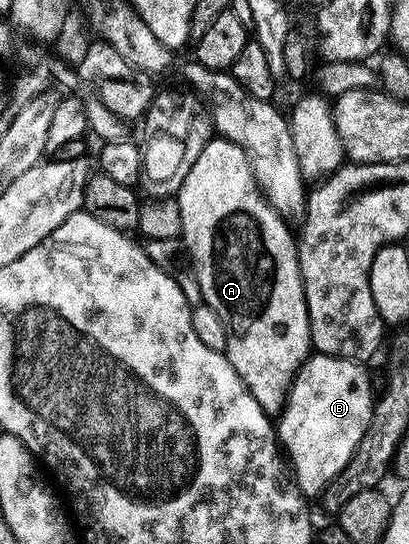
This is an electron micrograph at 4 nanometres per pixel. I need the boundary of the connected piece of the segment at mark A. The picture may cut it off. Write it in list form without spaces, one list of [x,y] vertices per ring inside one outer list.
[[[215,136],[212,139],[212,142],[203,151],[199,150],[194,155],[194,162],[189,166],[189,176],[185,176],[183,187],[177,192],[182,224],[181,242],[185,247],[186,253],[187,250],[191,253],[189,266],[194,273],[197,284],[201,288],[202,305],[213,308],[213,312],[217,312],[217,316],[227,333],[227,348],[225,353],[229,364],[237,372],[237,376],[245,384],[245,388],[253,396],[253,400],[257,400],[257,404],[261,404],[261,408],[265,413],[268,416],[279,416],[282,415],[284,407],[287,404],[291,393],[291,386],[295,383],[296,375],[302,369],[303,363],[307,361],[313,350],[309,316],[307,315],[307,301],[305,300],[305,292],[303,291],[303,277],[299,271],[297,238],[296,235],[291,235],[291,230],[287,227],[290,225],[263,197],[263,191],[255,183],[255,174],[251,171],[251,165],[245,156],[245,152],[241,148],[237,148],[237,144],[233,144],[227,138]]]

